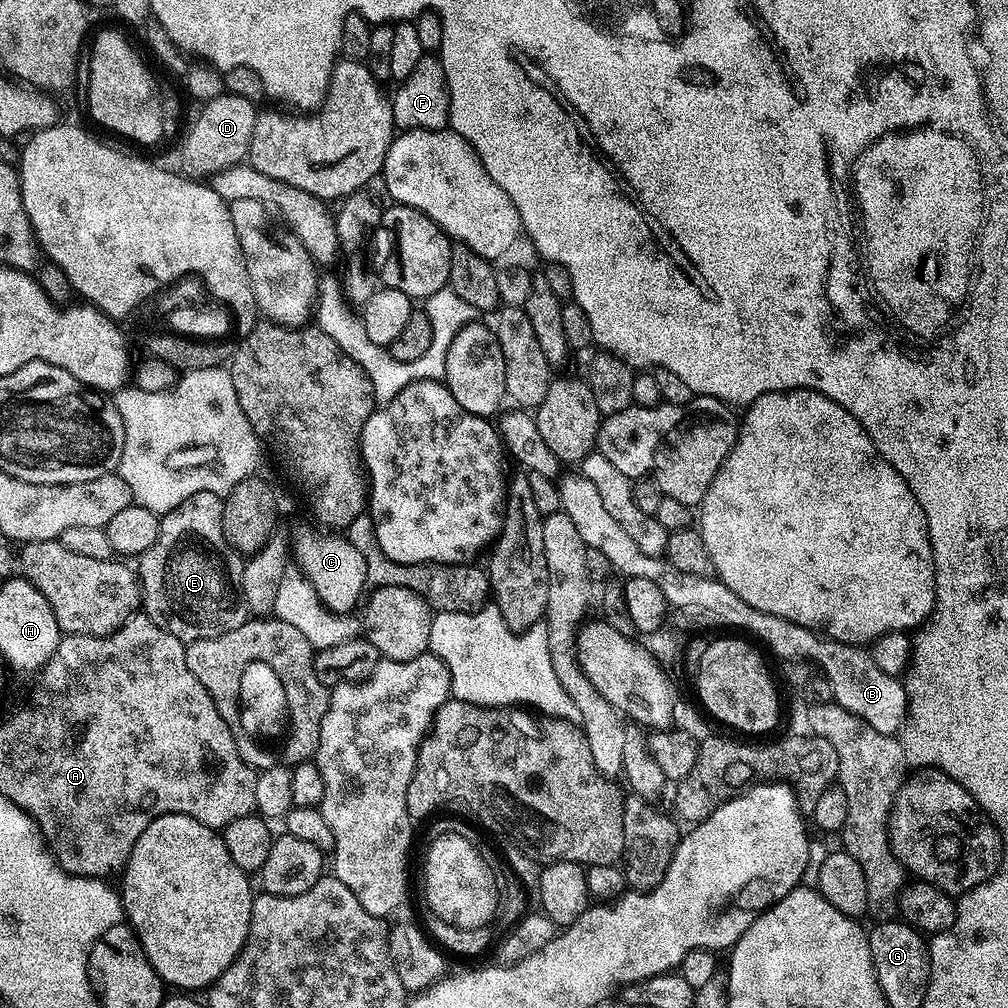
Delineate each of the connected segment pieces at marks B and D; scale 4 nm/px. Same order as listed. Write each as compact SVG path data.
M579 470L569 472L572 472L569 476L561 475L558 480L560 511L566 514L566 518L570 518L570 522L574 522L584 547L594 547L601 551L604 557L610 560L613 569L617 573L621 572L621 577L650 578L650 582L658 582L658 590L662 590L666 602L673 609L696 606L698 610L716 616L721 625L729 624L732 628L749 632L744 633L749 637L757 636L752 638L759 641L765 649L768 647L774 655L780 656L781 661L812 661L826 674L835 704L850 710L850 714L862 718L862 722L874 726L874 730L882 734L896 736L899 733L908 707L903 683L897 677L878 670L878 665L867 647L831 640L819 631L798 626L786 618L754 610L754 606L742 602L742 598L738 598L738 594L734 594L734 590L730 590L730 586L723 584L719 578L682 574L682 570L674 570L674 566L669 564L667 559L642 554L642 550L638 550L636 543L630 539L630 534L626 534L626 530L622 530L618 522L614 522L606 506L602 506L602 498L594 482L590 482L590 478L583 476Z
M225 91L218 98L207 101L201 108L204 109L197 114L192 129L183 133L184 141L180 144L179 171L189 178L210 178L215 172L241 163L248 155L258 115L257 105L253 101Z

